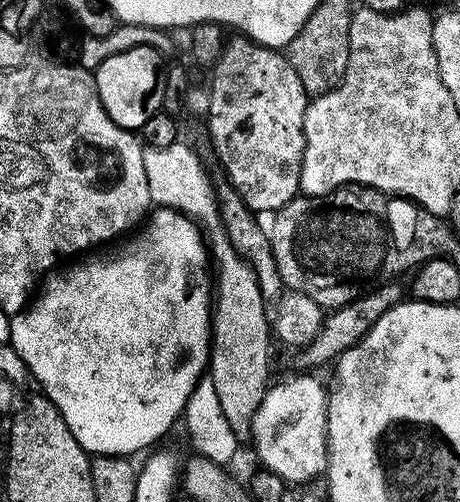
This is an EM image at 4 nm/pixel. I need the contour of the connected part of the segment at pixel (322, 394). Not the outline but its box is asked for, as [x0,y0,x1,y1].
[250,373,328,485]

